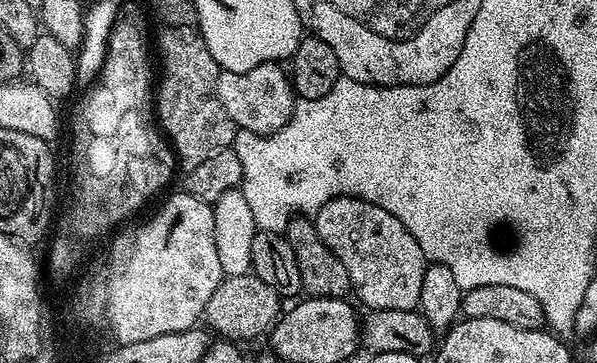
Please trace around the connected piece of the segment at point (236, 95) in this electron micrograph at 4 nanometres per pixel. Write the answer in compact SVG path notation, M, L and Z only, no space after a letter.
M269 61L243 73L219 72L218 98L238 129L267 134L280 131L288 124L294 114L296 94L287 70L285 73L282 68L281 64Z

